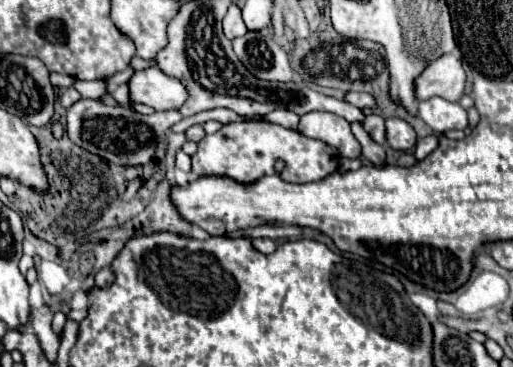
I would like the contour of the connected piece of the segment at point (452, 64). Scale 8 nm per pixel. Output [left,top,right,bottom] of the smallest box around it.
[417,55,465,101]

